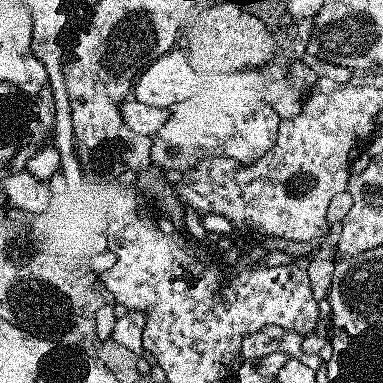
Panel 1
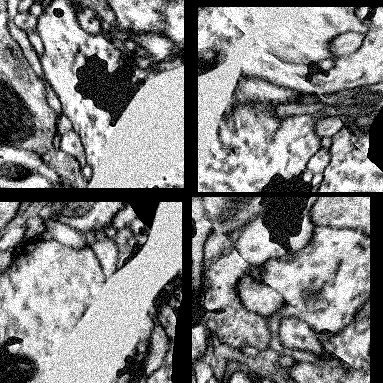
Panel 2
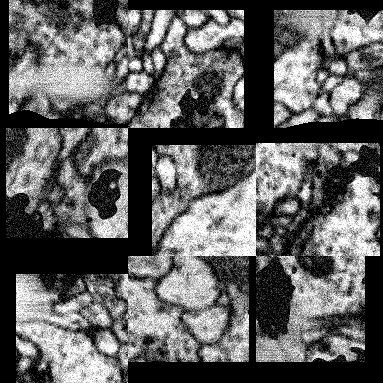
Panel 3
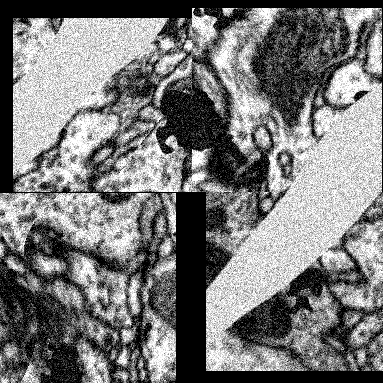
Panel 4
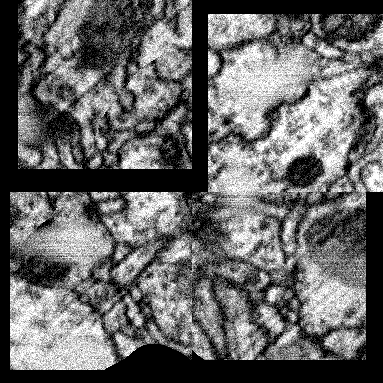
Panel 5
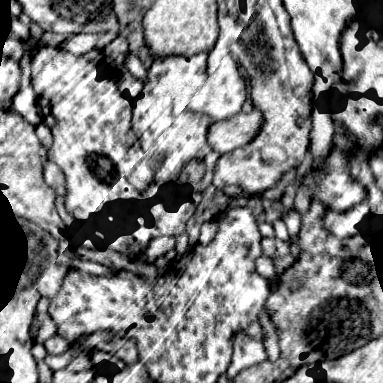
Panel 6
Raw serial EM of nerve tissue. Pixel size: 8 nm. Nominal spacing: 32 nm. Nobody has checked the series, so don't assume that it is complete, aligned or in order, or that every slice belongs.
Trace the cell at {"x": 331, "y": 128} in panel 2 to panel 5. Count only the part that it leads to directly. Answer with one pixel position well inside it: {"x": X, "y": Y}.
{"x": 290, "y": 223}

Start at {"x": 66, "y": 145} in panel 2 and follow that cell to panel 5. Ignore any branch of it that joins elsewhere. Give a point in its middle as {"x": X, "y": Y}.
{"x": 124, "y": 273}

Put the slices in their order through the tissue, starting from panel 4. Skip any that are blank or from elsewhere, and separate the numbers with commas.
4, 5, 3, 1, 6, 2

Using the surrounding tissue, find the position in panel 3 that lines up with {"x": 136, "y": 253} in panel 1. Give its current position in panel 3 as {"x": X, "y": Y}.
{"x": 359, "y": 228}

